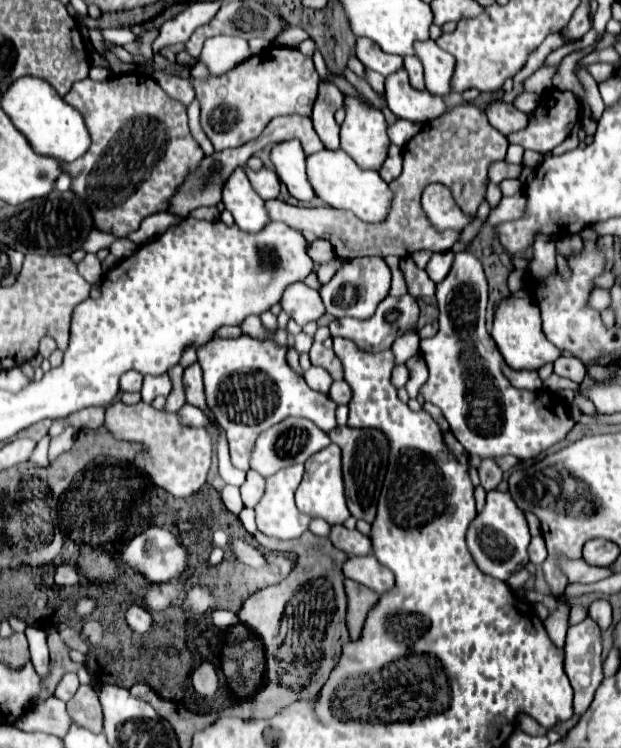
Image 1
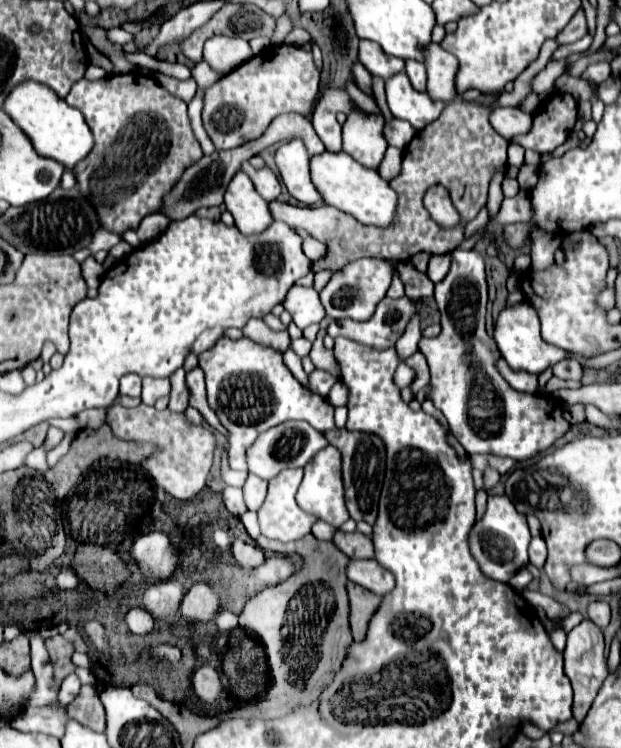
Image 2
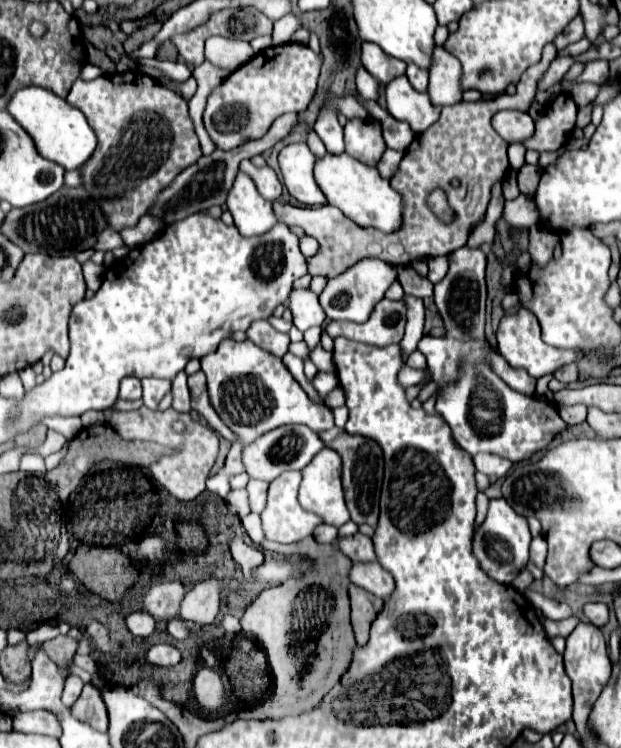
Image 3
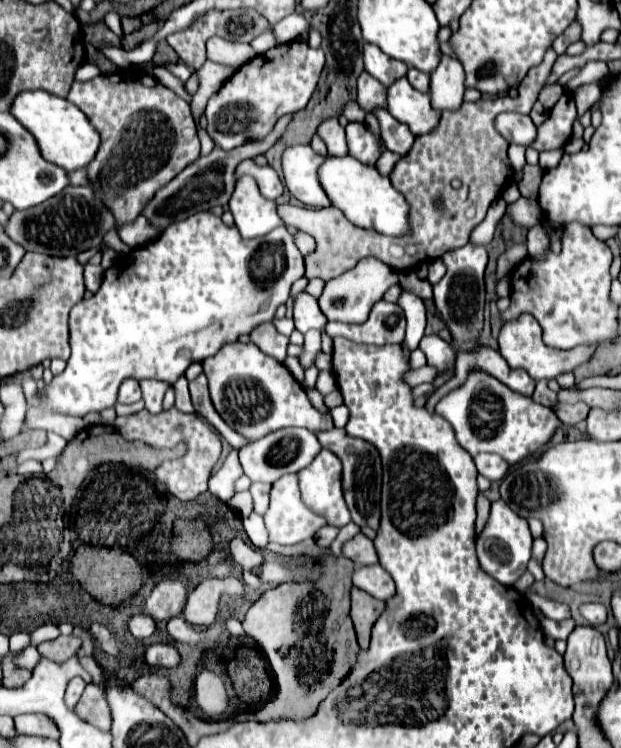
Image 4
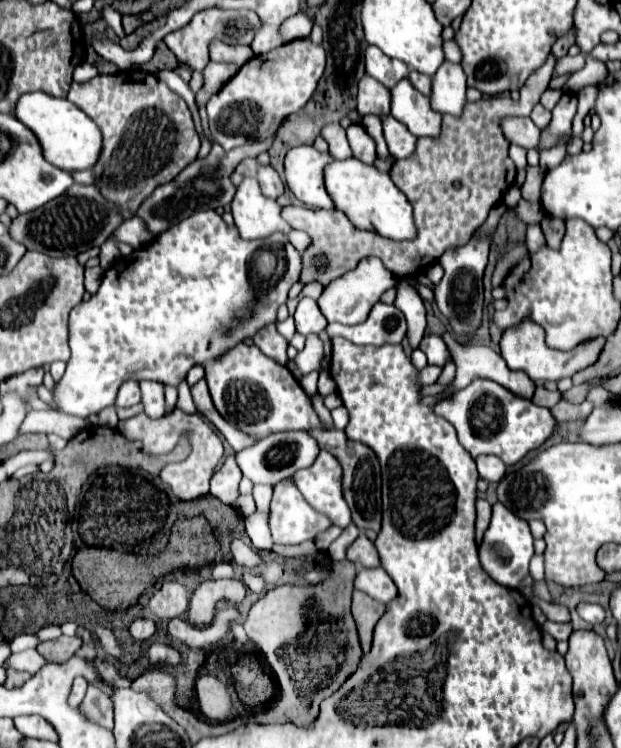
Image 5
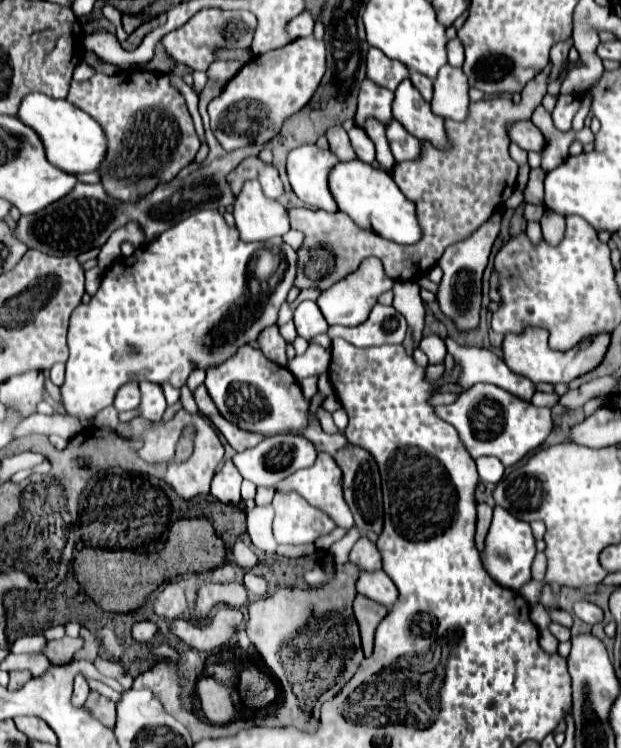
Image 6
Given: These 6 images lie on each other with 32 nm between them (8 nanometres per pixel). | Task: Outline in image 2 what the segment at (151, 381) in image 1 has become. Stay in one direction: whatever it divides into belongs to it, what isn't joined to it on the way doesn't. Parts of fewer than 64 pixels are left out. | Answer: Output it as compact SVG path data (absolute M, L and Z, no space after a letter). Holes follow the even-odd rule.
M144 378L142 380L142 402L148 406L154 406L154 402L160 396L170 394L170 382L168 378Z

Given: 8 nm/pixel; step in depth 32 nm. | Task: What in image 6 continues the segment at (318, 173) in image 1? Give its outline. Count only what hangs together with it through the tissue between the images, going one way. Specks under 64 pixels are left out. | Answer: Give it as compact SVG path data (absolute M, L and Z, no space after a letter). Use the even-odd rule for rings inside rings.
M360 160L336 162L328 172L328 190L332 192L338 210L346 212L360 228L374 230L382 238L398 244L414 244L420 240L420 226L416 222L414 204L400 192L392 176Z

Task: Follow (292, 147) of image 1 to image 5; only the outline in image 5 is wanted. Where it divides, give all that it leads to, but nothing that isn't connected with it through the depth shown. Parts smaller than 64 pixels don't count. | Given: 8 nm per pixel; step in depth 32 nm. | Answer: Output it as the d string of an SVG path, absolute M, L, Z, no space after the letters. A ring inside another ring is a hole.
M312 146L290 148L284 156L286 184L290 192L310 208L334 208L322 180L322 170L330 160L334 160L330 154L316 152Z

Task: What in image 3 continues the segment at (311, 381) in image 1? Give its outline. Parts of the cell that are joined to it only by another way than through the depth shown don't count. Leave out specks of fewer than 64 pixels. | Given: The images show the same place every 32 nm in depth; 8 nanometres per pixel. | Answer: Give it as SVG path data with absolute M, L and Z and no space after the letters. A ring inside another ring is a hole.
M318 372L318 374L312 378L312 386L318 390L318 394L320 394L322 398L326 398L328 392L338 386L338 378L336 378L336 374L330 374L330 372Z

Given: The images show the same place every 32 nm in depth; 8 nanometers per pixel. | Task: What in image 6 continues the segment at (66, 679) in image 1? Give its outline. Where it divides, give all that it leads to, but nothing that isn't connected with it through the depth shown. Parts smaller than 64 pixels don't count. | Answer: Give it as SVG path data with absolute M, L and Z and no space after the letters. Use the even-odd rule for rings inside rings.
M76 676L76 680L74 680L74 692L72 692L72 704L82 706L84 700L88 698L88 692L90 692L90 686L88 686L86 678L84 676Z

